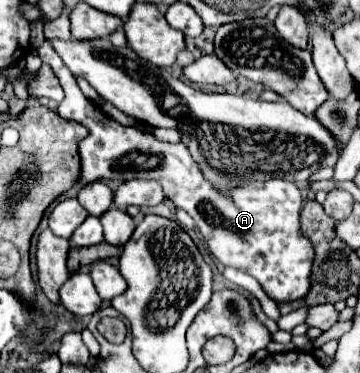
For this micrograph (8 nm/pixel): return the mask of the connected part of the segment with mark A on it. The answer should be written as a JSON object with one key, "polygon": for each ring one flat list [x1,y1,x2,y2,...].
{"polygon":[[43,43,39,57,47,63,63,88,64,99,59,103,57,113,65,119,79,121,89,129,89,135,81,141,81,179,79,183,93,183,97,179,109,181,129,181,129,179,153,179,161,183,165,197,179,209,187,211,201,235,207,239,209,251,225,267,241,269,253,275,263,291,275,303,289,303,303,299,311,289,311,269,315,259,313,243,301,233,301,191,295,183,285,179,269,181,249,181,247,185,231,189,227,197,211,181,205,179,197,161,193,161,187,145,167,143,157,137,155,151,151,153,151,135,139,131,137,127,125,127,109,119,99,105,85,99,75,77,69,73,61,57,51,49,49,43]]}

